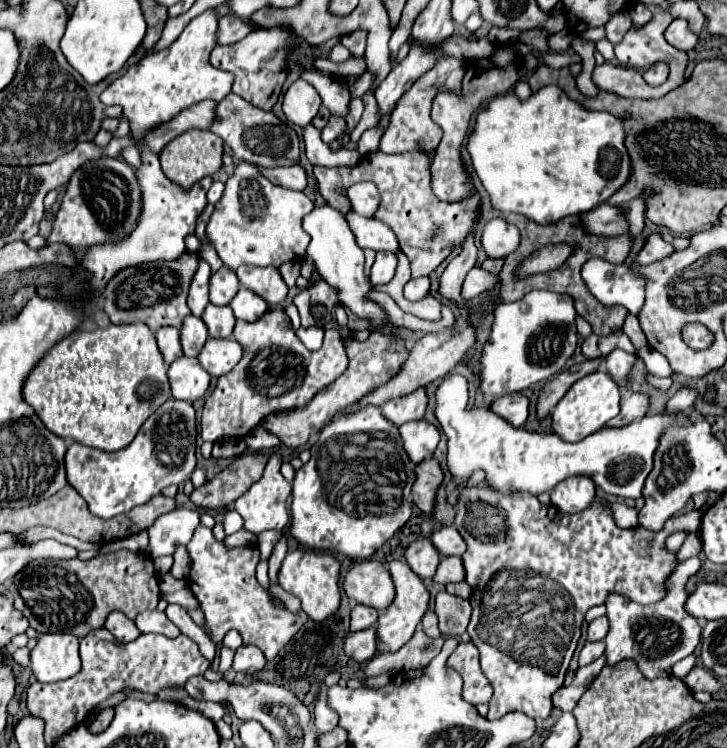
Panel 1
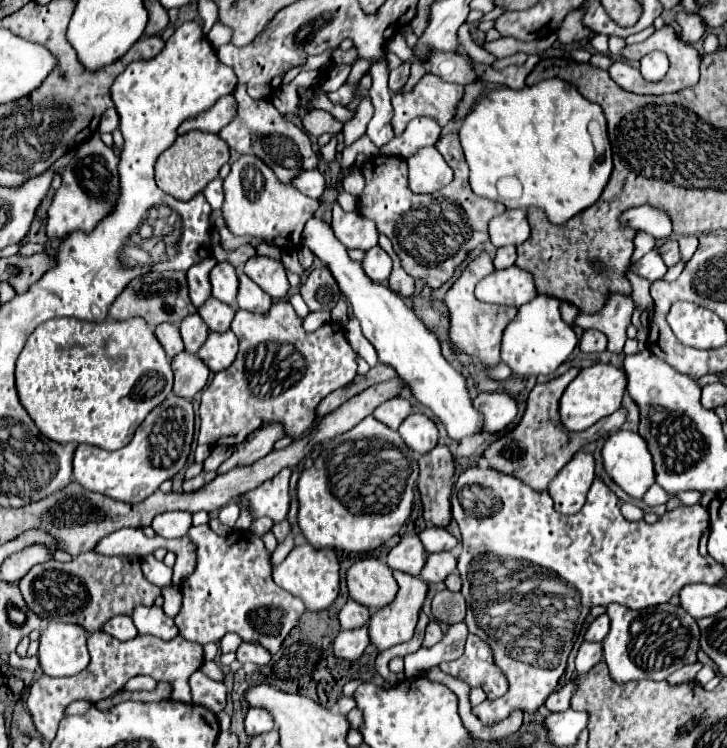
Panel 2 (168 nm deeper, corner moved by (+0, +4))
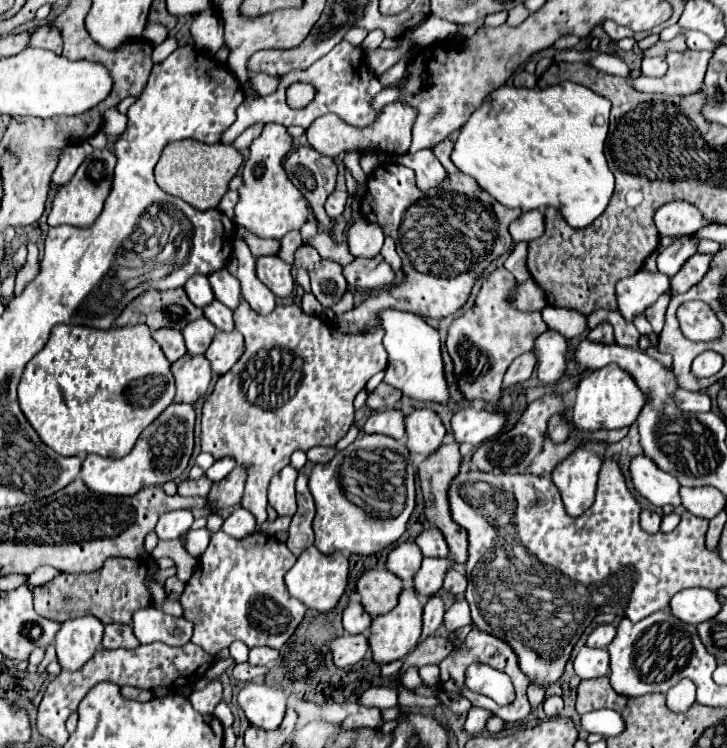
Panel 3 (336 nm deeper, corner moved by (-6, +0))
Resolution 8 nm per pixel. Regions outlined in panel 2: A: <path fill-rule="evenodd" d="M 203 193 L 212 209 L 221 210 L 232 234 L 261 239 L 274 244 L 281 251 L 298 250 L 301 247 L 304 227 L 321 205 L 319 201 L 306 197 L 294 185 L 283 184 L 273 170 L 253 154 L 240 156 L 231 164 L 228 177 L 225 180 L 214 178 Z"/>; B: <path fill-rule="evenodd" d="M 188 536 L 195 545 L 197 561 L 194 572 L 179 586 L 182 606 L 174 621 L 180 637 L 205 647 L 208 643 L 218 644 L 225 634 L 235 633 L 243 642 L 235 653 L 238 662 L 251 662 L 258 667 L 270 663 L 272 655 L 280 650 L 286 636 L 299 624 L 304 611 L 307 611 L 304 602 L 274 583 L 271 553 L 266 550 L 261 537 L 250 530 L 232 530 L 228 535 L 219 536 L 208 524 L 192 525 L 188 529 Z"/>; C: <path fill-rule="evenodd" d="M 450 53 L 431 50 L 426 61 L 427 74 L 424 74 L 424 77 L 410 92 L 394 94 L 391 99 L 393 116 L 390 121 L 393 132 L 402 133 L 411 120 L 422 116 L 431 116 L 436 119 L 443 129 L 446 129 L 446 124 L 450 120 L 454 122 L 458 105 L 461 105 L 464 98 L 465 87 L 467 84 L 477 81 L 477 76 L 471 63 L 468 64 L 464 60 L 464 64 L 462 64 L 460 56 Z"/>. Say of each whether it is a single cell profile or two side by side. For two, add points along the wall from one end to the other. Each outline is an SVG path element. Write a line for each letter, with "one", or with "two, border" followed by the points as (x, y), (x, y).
A: two, border (223, 180), (222, 190), (224, 199), (221, 209)
B: two, border (243, 643), (257, 643), (271, 655)
C: two, border (428, 71), (446, 81), (460, 83), (464, 87)

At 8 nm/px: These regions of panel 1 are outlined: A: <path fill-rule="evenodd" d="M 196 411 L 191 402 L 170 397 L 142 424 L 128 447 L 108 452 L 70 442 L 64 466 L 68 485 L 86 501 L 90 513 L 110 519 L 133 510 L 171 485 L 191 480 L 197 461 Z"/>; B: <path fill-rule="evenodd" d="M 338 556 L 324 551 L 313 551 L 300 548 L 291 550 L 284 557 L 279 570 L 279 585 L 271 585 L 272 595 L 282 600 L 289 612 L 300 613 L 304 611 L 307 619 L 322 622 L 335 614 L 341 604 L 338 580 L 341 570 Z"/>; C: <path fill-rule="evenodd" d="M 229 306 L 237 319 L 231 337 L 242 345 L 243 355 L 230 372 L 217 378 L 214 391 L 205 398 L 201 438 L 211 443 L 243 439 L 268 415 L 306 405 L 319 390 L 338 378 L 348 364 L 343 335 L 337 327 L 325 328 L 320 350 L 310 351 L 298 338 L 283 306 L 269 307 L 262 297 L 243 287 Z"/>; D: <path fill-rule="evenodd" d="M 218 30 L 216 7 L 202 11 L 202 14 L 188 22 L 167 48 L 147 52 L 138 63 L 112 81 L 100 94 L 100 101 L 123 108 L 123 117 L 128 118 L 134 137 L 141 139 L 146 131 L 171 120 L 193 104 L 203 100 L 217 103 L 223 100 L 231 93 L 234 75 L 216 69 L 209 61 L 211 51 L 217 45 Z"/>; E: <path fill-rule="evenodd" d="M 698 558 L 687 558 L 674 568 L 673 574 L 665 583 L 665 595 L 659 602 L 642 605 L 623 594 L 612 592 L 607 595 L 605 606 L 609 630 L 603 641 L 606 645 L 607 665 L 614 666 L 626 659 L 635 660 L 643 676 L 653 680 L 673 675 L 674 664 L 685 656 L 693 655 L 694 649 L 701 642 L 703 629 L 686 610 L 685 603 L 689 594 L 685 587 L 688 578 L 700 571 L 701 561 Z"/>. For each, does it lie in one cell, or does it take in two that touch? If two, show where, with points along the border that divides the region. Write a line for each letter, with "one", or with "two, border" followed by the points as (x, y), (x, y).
A: one
B: two, border (279, 584), (286, 592), (294, 595), (299, 600), (302, 610)
C: two, border (269, 307), (254, 321), (237, 320)
D: one
E: one

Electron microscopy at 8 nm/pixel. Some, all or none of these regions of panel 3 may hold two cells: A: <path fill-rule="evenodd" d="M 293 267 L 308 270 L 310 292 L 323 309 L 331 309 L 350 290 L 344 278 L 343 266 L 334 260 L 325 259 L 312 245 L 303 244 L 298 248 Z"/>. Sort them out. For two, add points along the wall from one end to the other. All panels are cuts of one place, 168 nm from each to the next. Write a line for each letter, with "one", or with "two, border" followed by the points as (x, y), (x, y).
A: one

